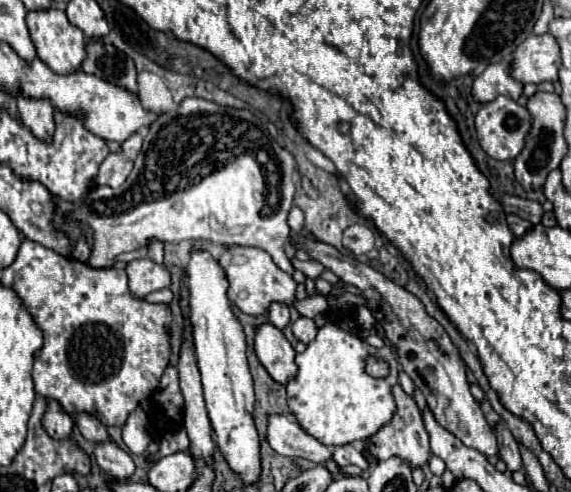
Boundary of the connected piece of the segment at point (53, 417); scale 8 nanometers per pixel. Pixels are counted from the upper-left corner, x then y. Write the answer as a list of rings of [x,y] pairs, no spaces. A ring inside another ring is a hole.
[[[48,401],[46,413],[42,417],[42,427],[44,431],[52,437],[52,439],[70,439],[72,431],[74,431],[74,421],[68,413],[64,413],[64,409],[60,407],[58,401]]]

